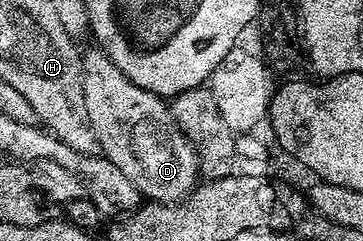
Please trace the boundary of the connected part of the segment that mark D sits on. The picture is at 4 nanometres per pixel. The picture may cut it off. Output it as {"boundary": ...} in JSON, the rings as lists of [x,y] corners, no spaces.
{"boundary":[[[98,48],[84,49],[83,59],[83,91],[85,92],[85,112],[89,112],[89,124],[95,133],[95,139],[99,141],[99,150],[102,157],[113,160],[129,180],[138,187],[140,195],[151,202],[170,204],[187,197],[196,189],[199,173],[199,156],[195,152],[195,146],[181,132],[179,125],[173,120],[171,107],[159,95],[133,84],[109,60],[109,56]]]}

